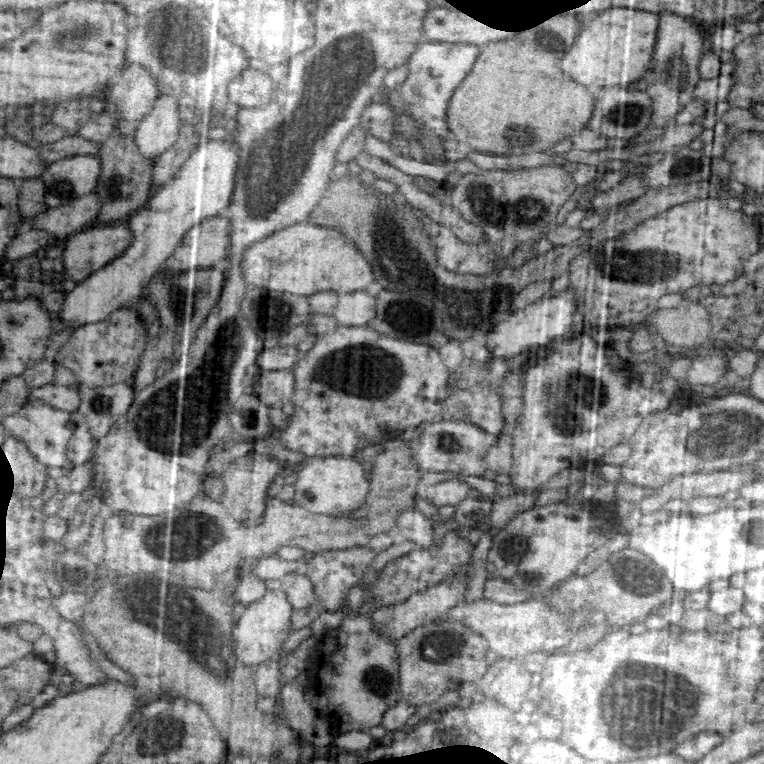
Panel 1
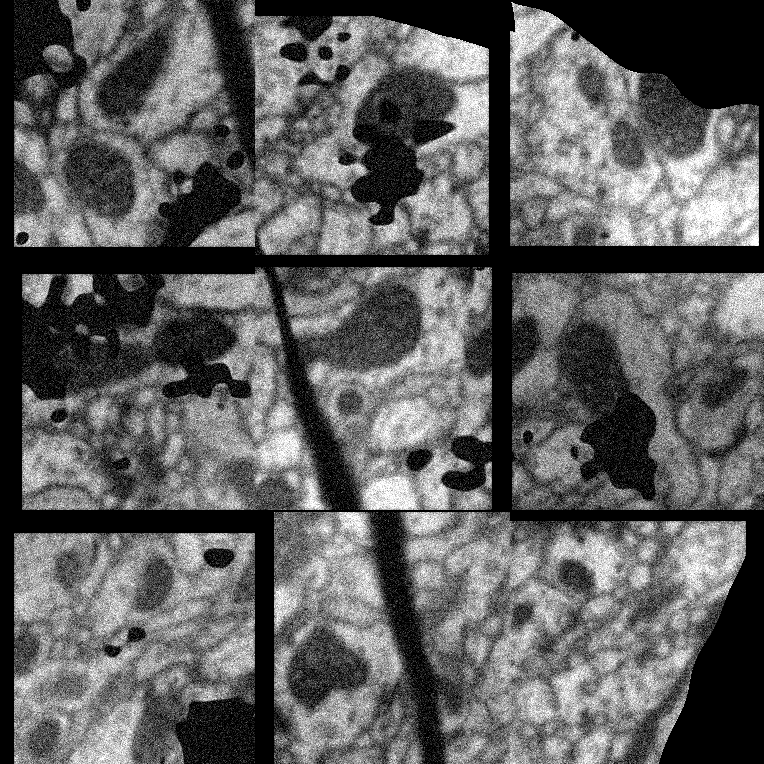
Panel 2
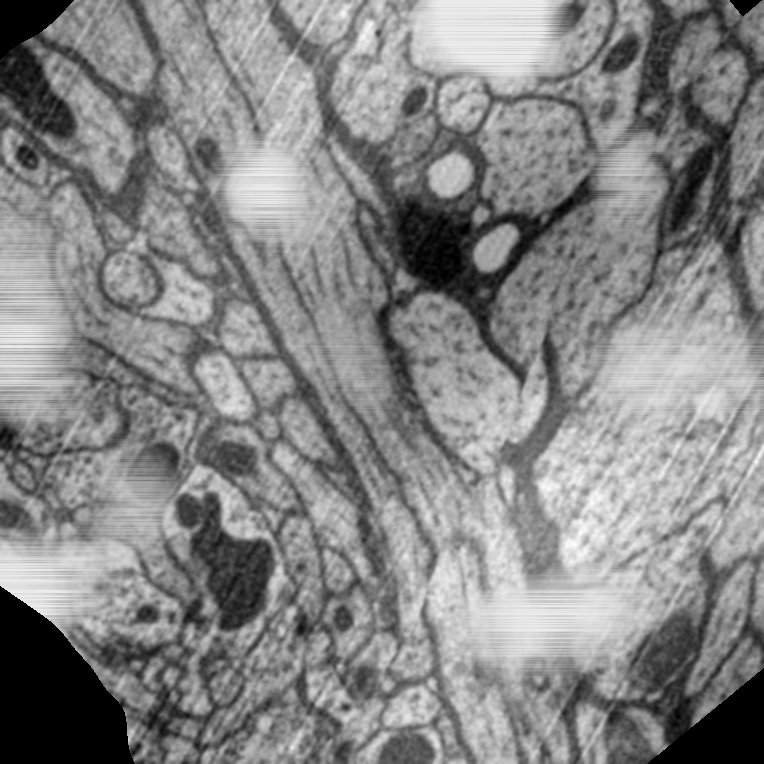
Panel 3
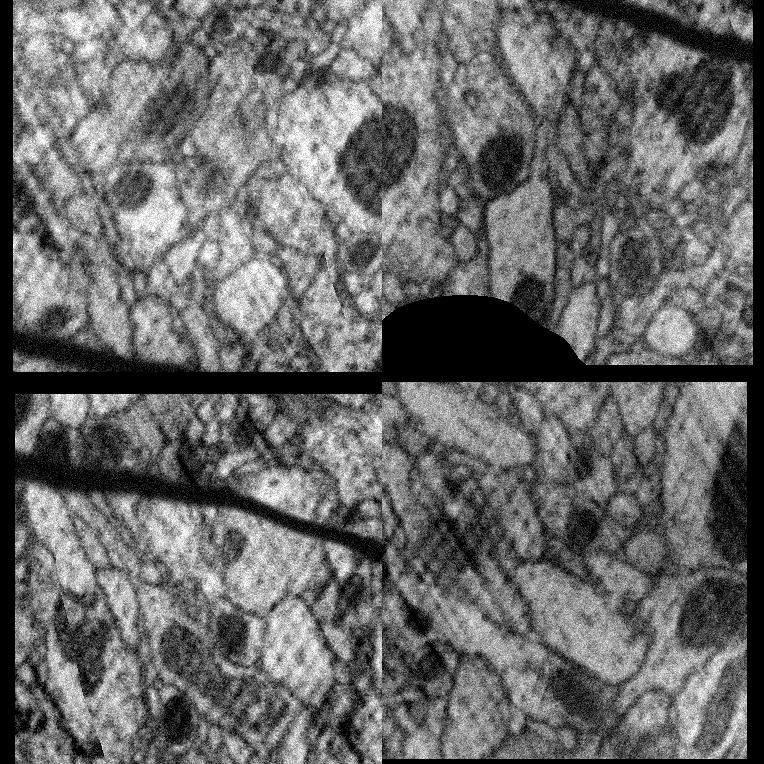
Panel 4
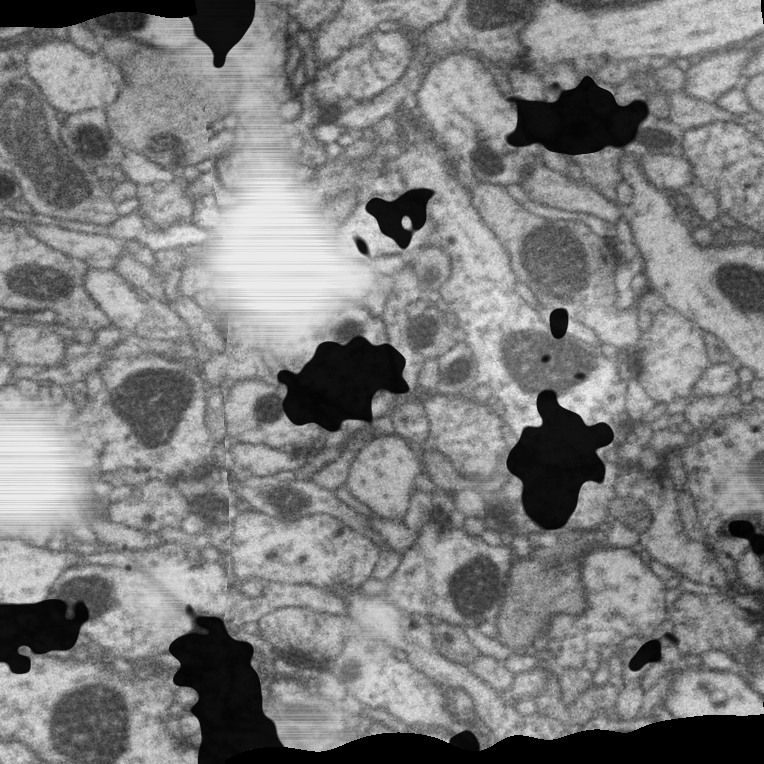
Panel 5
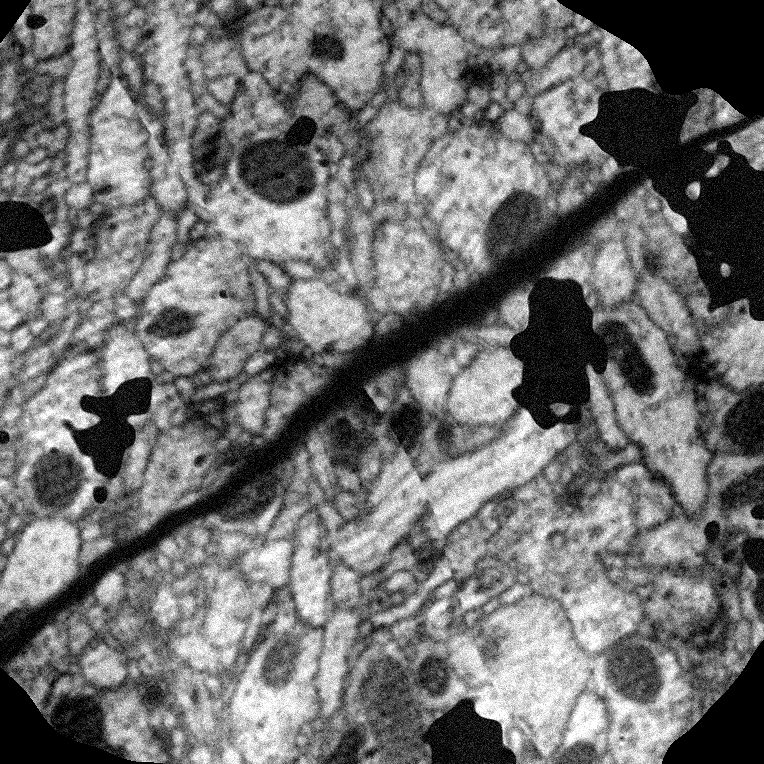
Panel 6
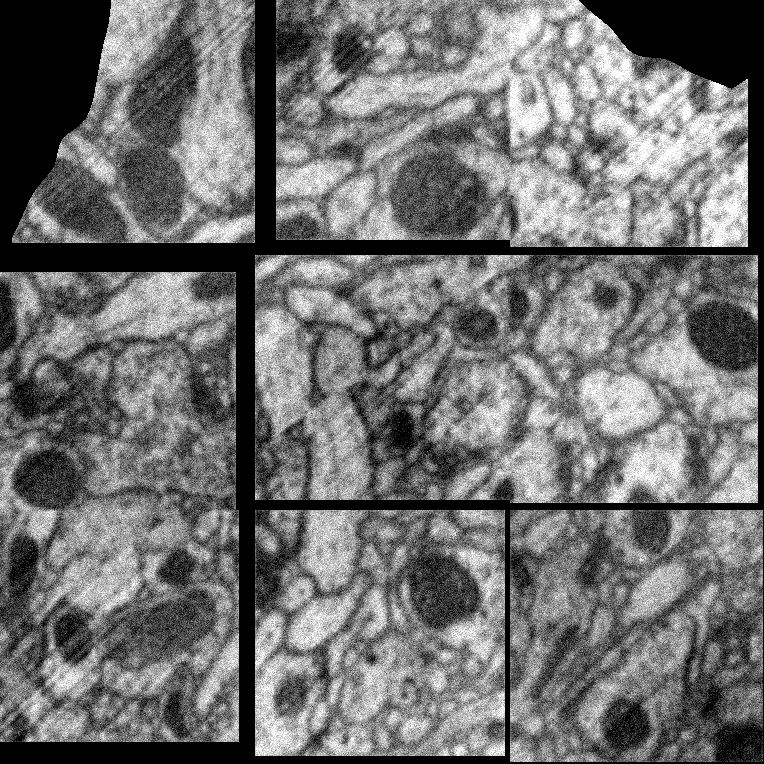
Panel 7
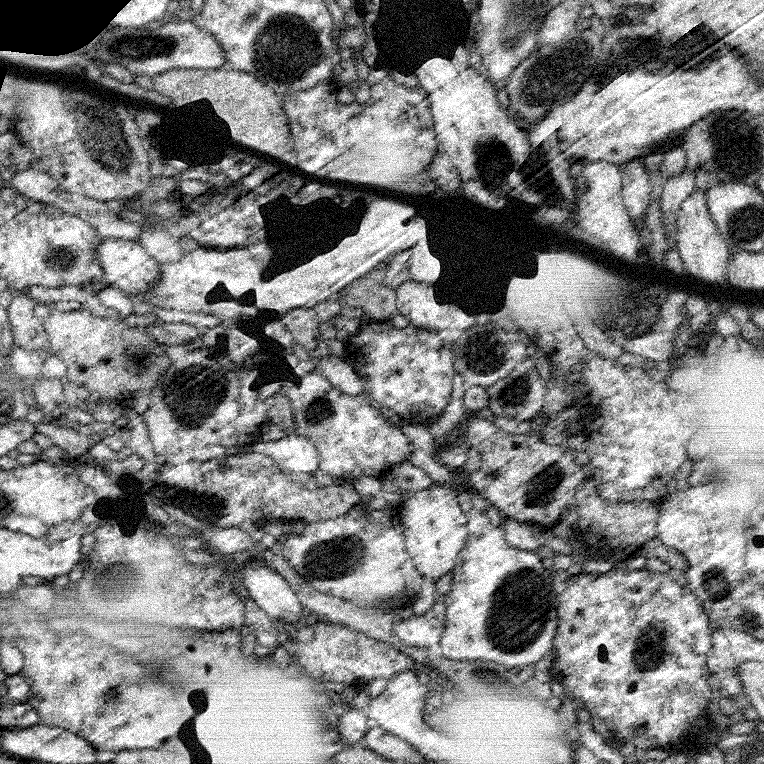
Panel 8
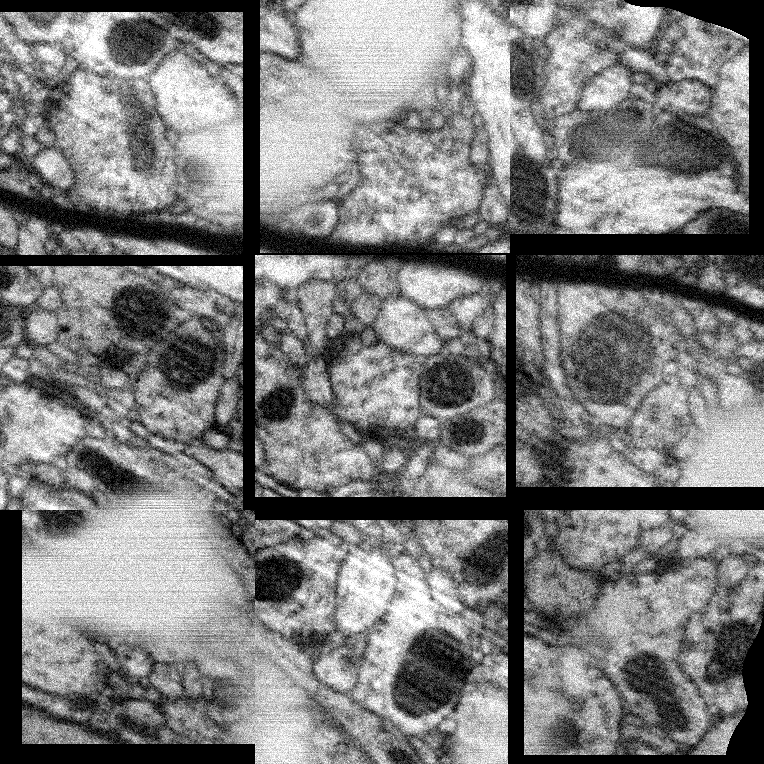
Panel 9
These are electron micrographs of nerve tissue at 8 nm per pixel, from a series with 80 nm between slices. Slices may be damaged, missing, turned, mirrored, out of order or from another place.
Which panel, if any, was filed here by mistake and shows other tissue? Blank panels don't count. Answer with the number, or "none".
3

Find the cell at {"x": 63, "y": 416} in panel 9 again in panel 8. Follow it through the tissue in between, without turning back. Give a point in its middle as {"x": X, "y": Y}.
{"x": 30, "y": 498}

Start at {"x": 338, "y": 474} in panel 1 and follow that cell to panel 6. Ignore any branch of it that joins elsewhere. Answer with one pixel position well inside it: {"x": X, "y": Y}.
{"x": 325, "y": 320}

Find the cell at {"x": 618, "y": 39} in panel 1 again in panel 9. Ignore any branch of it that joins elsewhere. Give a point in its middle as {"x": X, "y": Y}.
{"x": 187, "y": 96}

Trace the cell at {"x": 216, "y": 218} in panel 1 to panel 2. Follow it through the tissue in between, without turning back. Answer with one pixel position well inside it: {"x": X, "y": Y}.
{"x": 257, "y": 290}

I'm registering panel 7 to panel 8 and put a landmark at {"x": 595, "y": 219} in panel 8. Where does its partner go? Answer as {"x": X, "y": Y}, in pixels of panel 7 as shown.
{"x": 318, "y": 195}

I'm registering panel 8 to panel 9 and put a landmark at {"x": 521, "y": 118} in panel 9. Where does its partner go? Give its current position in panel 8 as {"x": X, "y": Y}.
{"x": 470, "y": 82}

